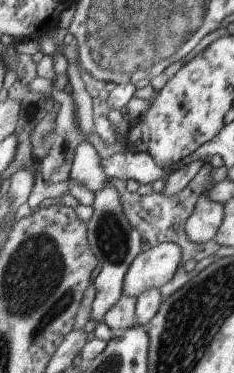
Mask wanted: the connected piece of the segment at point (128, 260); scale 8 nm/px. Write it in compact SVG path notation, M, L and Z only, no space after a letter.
M110 181L101 191L95 193L95 201L93 201L92 206L93 215L91 215L88 222L89 248L93 251L99 265L101 265L101 271L95 277L93 283L95 299L93 299L93 305L91 305L89 321L94 320L98 323L104 321L105 313L122 297L125 273L127 273L129 265L133 263L133 259L139 253L142 253L145 248L141 241L141 233L135 227L129 225L119 199L118 189L113 187L113 183Z

